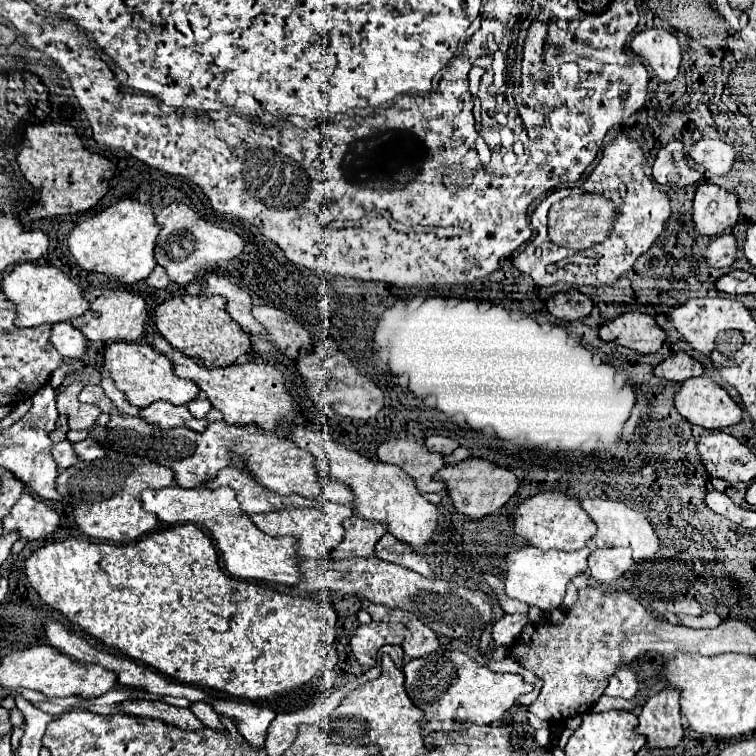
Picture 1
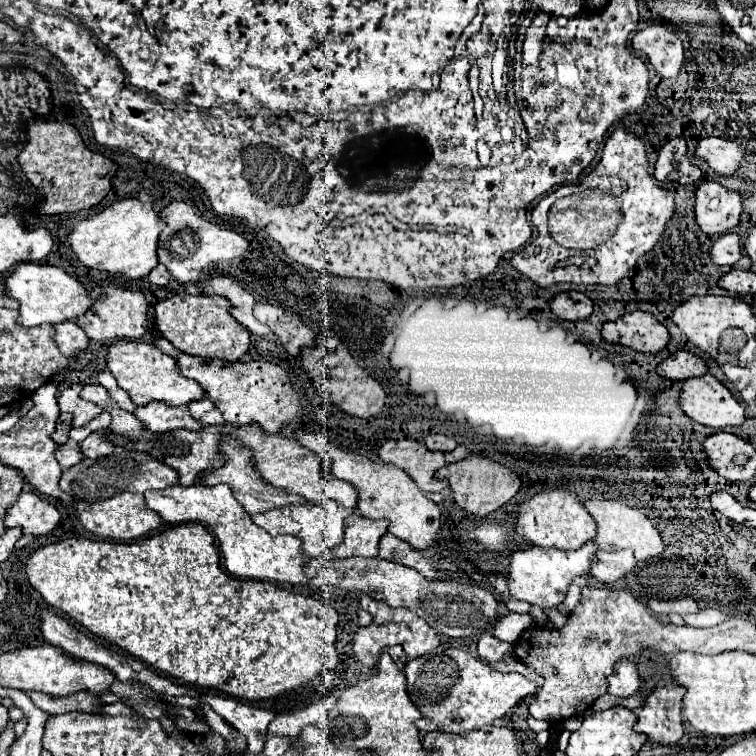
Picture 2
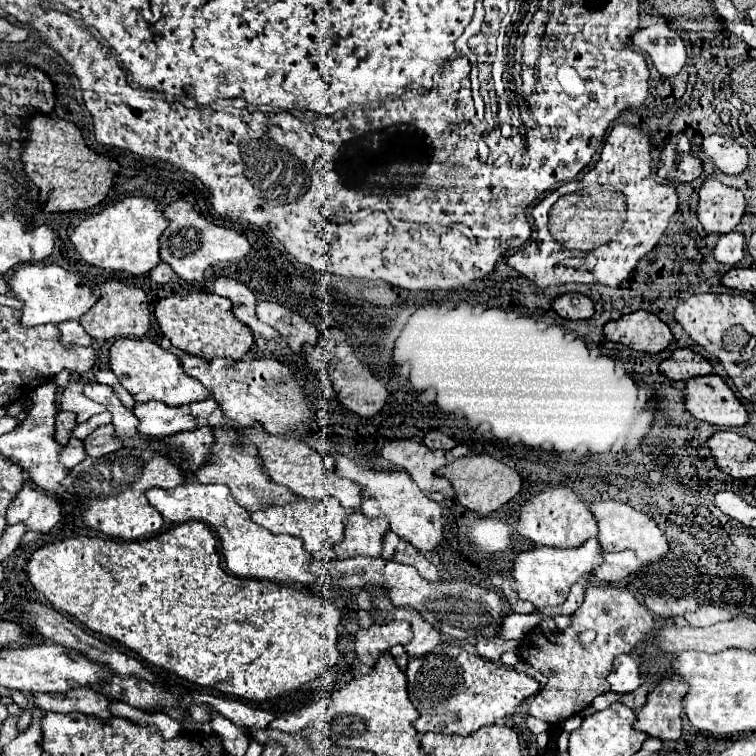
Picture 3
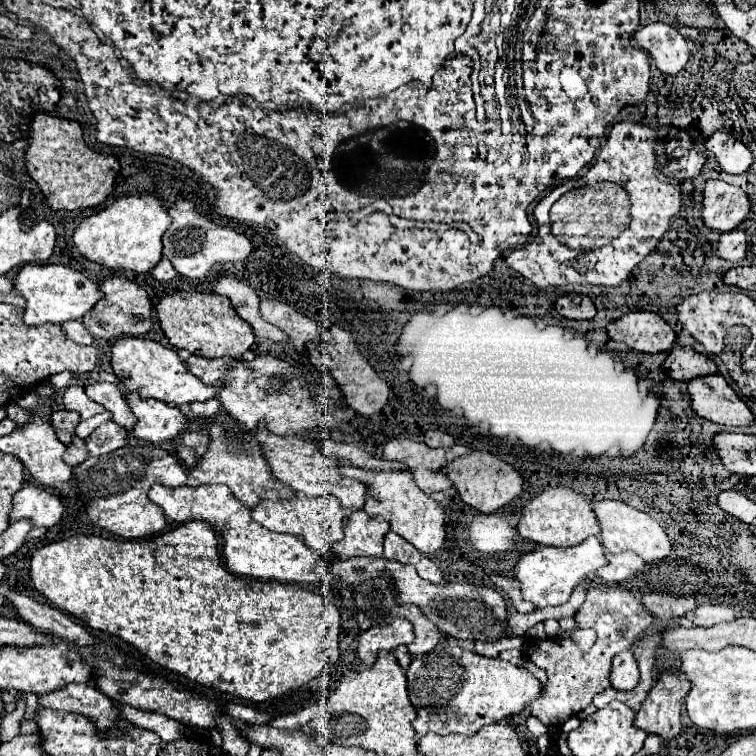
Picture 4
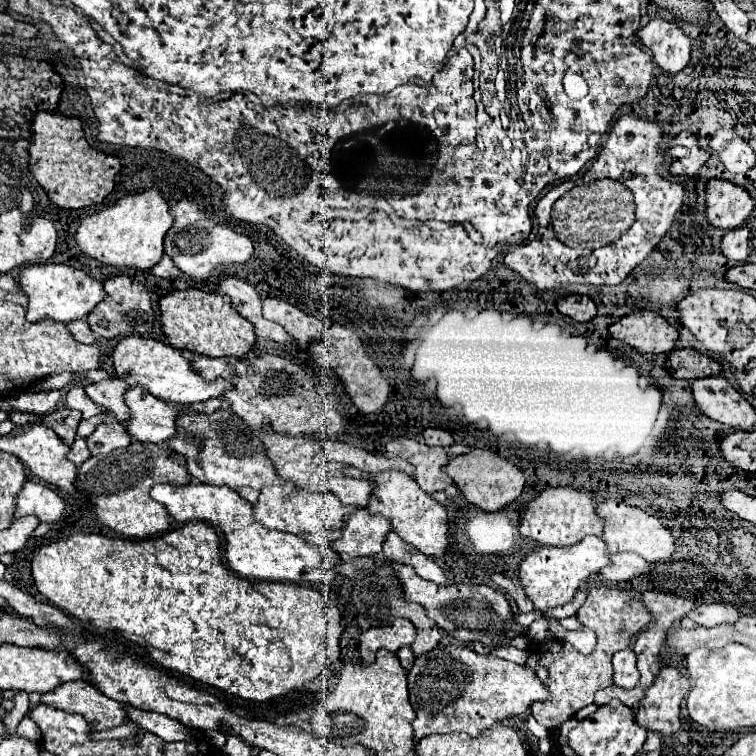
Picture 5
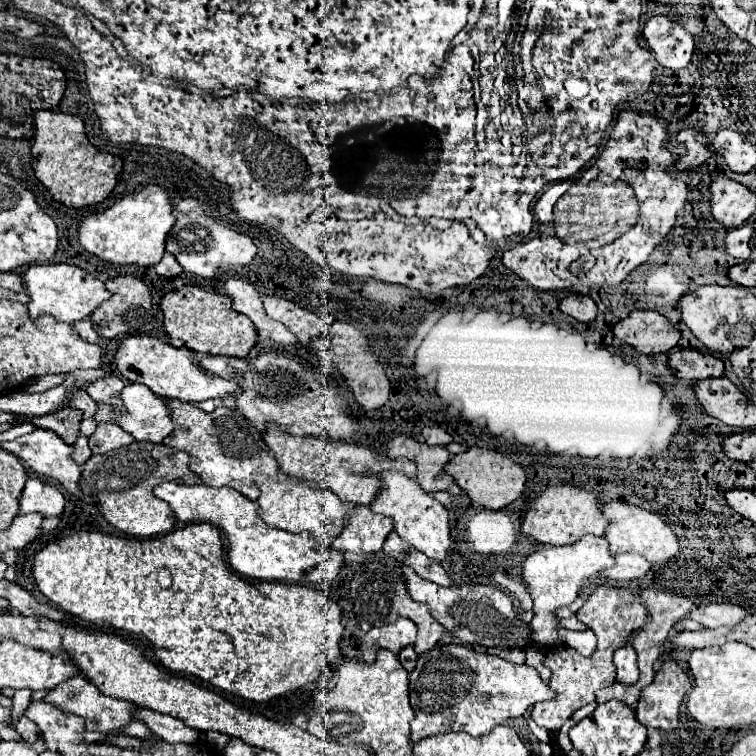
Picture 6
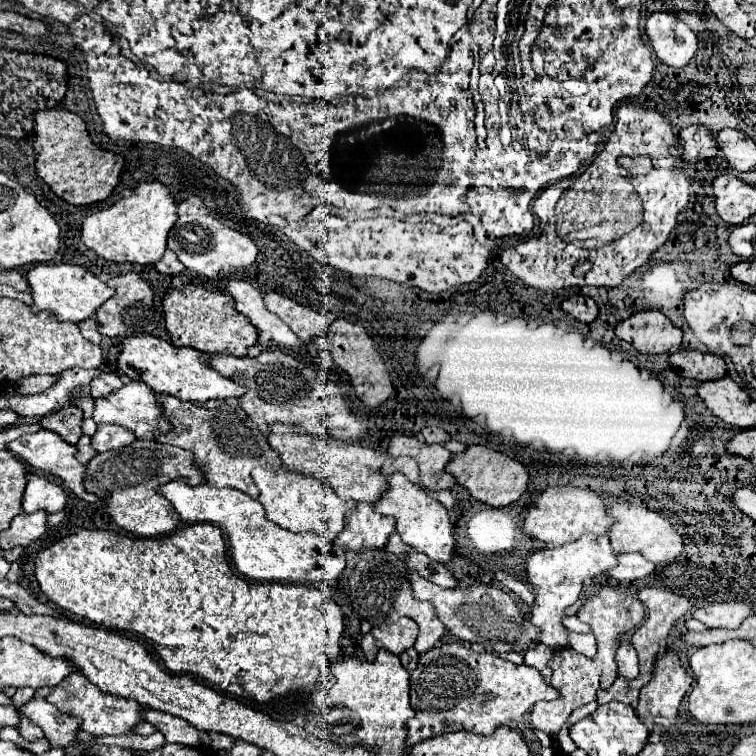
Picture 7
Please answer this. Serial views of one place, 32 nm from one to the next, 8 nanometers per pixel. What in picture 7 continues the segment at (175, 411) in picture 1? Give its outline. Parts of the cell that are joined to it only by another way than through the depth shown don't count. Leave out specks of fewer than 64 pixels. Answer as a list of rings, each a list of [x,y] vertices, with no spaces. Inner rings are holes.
[[[138,382],[124,384],[106,398],[96,398],[96,424],[102,422],[122,424],[138,438],[170,430],[170,422],[162,418],[162,410],[156,406],[152,388]]]

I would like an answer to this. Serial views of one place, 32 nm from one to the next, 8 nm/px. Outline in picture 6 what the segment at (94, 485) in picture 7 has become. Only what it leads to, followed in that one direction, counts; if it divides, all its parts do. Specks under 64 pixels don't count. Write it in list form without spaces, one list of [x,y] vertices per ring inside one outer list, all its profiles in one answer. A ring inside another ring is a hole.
[[[132,442],[126,448],[112,450],[108,454],[96,454],[82,466],[80,488],[98,498],[102,516],[116,528],[138,538],[162,536],[174,530],[176,516],[164,500],[152,496],[152,488],[162,482],[184,480],[184,484],[196,484],[200,478],[190,470],[190,454],[172,446],[152,442]]]

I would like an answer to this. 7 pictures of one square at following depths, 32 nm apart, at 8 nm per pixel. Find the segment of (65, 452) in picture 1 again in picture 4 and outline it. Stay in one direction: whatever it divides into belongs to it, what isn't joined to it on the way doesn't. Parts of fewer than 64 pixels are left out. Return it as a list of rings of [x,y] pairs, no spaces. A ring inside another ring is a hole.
[[[74,438],[72,444],[68,446],[66,454],[64,454],[64,462],[68,462],[70,466],[78,466],[88,458],[88,450],[86,450],[86,442],[82,438]]]

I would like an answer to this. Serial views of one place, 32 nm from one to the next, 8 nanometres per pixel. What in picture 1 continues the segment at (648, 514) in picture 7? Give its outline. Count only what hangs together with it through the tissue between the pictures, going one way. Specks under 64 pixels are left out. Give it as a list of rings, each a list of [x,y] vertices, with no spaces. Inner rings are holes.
[[[586,498],[586,500],[580,500],[580,506],[590,514],[590,518],[598,526],[594,540],[600,548],[618,548],[618,546],[632,548],[634,560],[650,560],[652,556],[656,556],[656,552],[662,550],[662,544],[660,544],[658,534],[654,532],[654,526],[642,512],[638,512],[622,502],[614,502],[614,500],[606,500],[606,498]]]

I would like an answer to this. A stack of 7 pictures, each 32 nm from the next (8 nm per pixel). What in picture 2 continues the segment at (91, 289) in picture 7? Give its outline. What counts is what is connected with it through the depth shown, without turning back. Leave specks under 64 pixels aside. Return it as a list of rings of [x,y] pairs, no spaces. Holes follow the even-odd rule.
[[[24,262],[18,264],[16,270],[6,278],[8,296],[20,302],[20,318],[22,326],[40,326],[40,324],[58,324],[64,320],[76,320],[90,306],[92,298],[76,276],[70,276],[66,270],[48,264]]]

